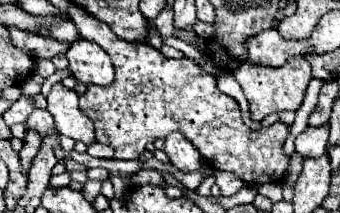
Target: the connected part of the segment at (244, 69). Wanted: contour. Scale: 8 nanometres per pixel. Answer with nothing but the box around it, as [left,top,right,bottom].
[233,55,313,121]

